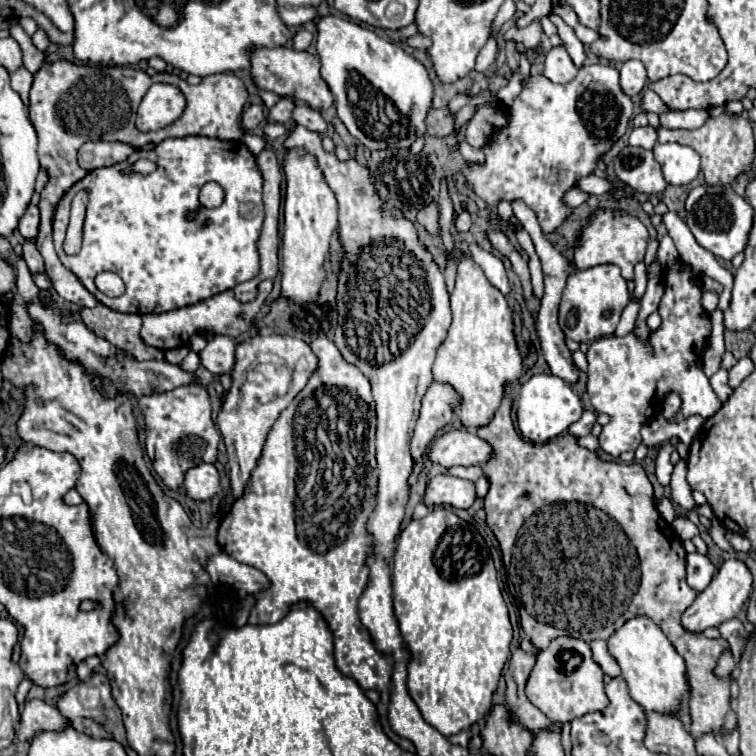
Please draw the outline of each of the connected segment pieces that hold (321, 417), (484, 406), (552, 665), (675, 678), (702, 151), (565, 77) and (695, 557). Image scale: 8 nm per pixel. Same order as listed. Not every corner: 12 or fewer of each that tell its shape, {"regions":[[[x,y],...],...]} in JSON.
{"regions":[[[332,340],[270,428],[218,544],[262,570],[250,624],[310,600],[342,674],[394,660],[362,626],[376,508],[368,378]],[[472,256],[458,260],[434,380],[488,424],[522,374],[512,310]],[[558,636],[526,682],[552,722],[608,706],[584,640]],[[648,616],[608,638],[630,696],[678,714],[686,664]],[[710,116],[702,128],[658,128],[702,158],[708,186],[730,186],[754,162],[752,126]],[[564,46],[546,54],[544,76],[566,84],[578,74]],[[688,554],[688,586],[700,592],[716,568],[706,556]]]}

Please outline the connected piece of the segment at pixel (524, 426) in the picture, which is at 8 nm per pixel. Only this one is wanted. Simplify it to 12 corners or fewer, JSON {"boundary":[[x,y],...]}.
{"boundary":[[558,376],[520,388],[518,428],[548,442],[582,416],[580,398]]}

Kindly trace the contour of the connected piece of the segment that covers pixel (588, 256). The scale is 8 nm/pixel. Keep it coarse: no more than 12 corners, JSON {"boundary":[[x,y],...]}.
{"boundary":[[598,212],[574,248],[576,268],[612,262],[632,280],[648,230],[624,212]]}

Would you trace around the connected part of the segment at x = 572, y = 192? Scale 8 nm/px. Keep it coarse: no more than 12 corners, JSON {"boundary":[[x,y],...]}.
{"boundary":[[570,188],[564,194],[564,204],[568,208],[580,206],[588,194]]}

